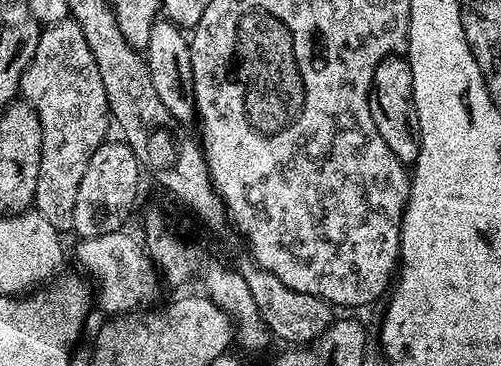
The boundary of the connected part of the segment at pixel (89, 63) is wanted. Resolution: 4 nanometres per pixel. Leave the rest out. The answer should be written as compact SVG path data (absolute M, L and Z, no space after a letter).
M65 20L41 29L34 60L30 60L20 81L20 94L23 101L35 108L42 124L42 156L34 208L39 214L46 216L46 220L50 220L56 230L71 231L74 200L78 200L78 184L82 184L82 176L86 173L86 164L90 164L90 156L94 156L96 149L109 137L108 122L110 126L106 88L102 84L102 76L98 76L98 64L94 64L90 44L86 44L86 36L82 36L82 28L77 22Z

